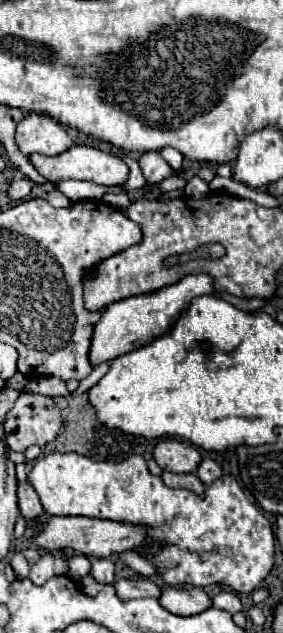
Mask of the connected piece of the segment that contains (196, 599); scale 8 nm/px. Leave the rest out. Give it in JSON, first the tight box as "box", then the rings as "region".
{"box":[159,586,211,616],"region":[[[165,586],[159,596],[159,604],[169,610],[171,614],[179,616],[193,616],[211,606],[209,596],[205,594],[203,588],[175,588],[175,586]]]}

